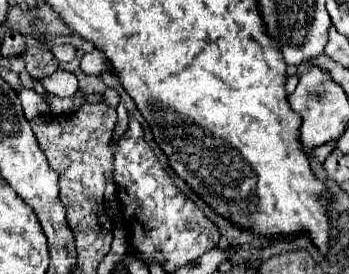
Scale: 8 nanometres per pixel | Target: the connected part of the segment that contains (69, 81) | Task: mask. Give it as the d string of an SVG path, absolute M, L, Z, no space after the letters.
M58 69L50 77L44 77L42 85L44 85L44 89L48 93L52 93L56 97L72 97L78 91L78 79L76 79L76 75L70 73L70 71L66 71L66 69Z

